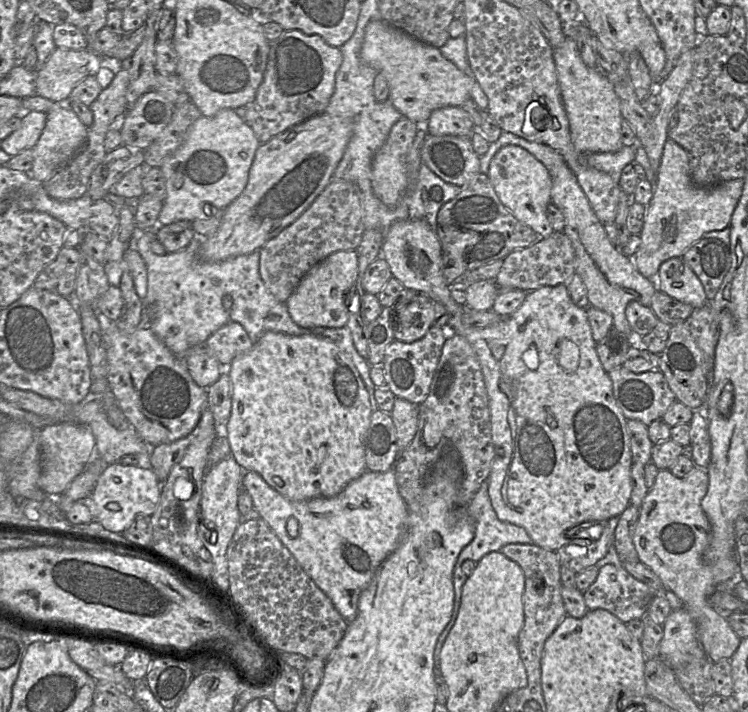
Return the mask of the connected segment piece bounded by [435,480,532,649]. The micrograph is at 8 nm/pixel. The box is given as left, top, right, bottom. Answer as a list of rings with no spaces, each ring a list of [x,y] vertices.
[[[487,480],[482,483],[478,492],[475,494],[475,496],[472,498],[470,503],[467,505],[467,514],[475,522],[475,536],[473,540],[461,551],[456,561],[454,571],[453,571],[453,585],[454,585],[454,593],[455,593],[453,613],[449,624],[439,636],[435,649],[442,649],[444,642],[450,630],[454,626],[454,623],[458,616],[460,603],[461,603],[462,588],[466,580],[469,578],[462,571],[463,563],[466,560],[479,562],[486,554],[489,554],[494,551],[500,551],[501,548],[507,544],[512,544],[512,543],[532,544],[532,539],[530,538],[530,536],[528,535],[528,533],[524,528],[517,526],[515,524],[503,522],[498,519],[489,498]]]

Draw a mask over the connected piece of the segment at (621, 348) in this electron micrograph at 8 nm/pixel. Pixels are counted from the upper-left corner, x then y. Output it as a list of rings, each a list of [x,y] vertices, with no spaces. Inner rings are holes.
[[[612,327],[605,338],[597,343],[597,354],[604,370],[608,373],[621,367],[631,347],[627,336]]]

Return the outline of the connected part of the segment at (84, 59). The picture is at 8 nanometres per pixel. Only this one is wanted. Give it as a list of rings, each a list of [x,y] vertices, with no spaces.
[[[56,47],[37,73],[35,95],[66,104],[77,84],[93,72],[95,65],[102,64],[103,59],[89,49]]]

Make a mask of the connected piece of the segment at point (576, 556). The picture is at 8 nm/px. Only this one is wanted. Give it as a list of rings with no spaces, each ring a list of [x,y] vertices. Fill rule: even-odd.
[[[618,518],[605,522],[604,530],[598,540],[574,538],[557,552],[562,566],[568,566],[577,574],[588,567],[595,566],[604,559],[614,545],[615,528]]]

